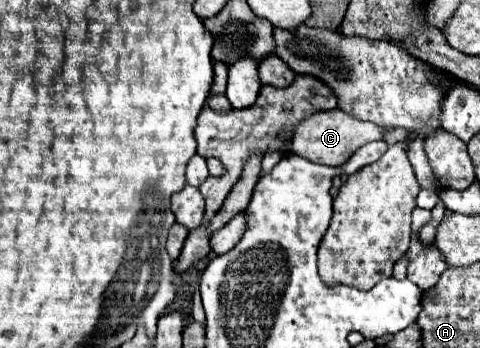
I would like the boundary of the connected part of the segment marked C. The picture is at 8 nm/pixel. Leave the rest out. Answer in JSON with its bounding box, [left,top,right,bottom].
[291,108,381,166]

